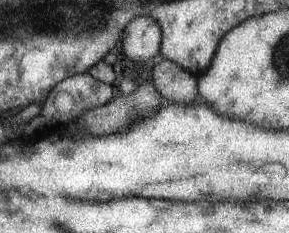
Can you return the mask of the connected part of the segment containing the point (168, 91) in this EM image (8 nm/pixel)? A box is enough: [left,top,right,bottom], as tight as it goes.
[151,59,198,105]

